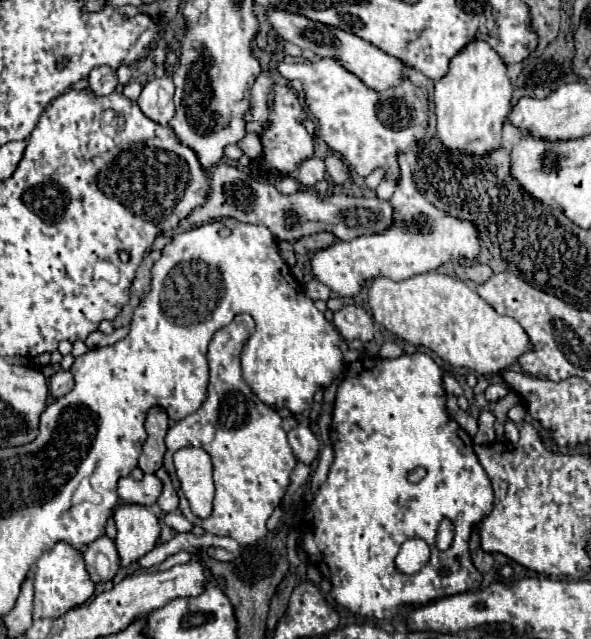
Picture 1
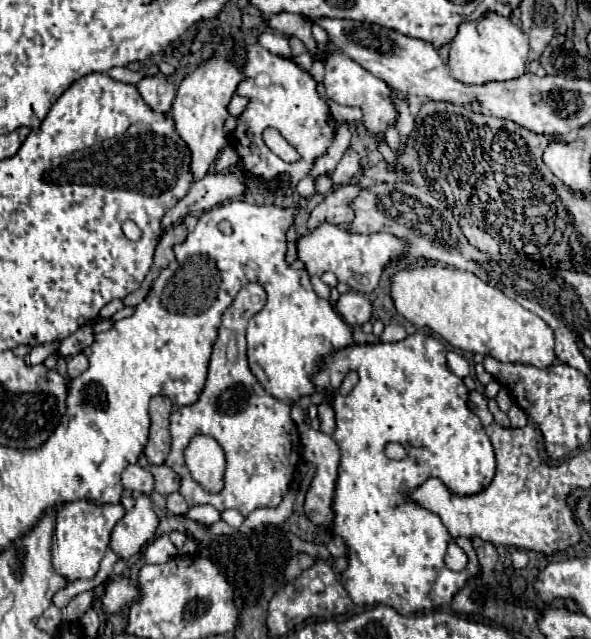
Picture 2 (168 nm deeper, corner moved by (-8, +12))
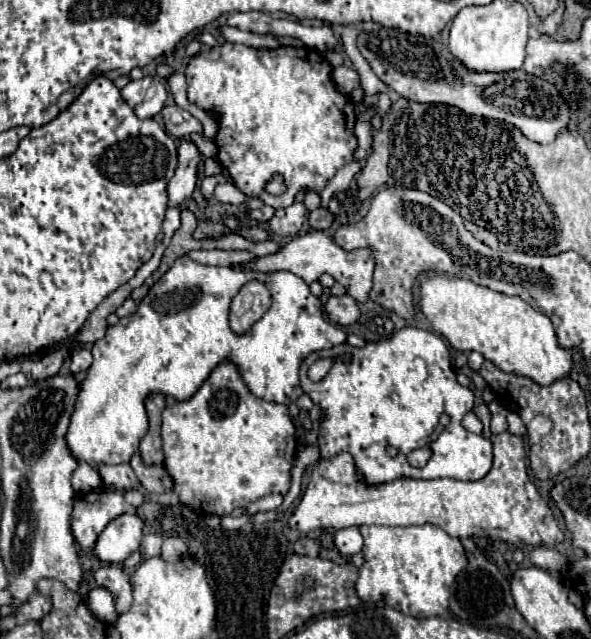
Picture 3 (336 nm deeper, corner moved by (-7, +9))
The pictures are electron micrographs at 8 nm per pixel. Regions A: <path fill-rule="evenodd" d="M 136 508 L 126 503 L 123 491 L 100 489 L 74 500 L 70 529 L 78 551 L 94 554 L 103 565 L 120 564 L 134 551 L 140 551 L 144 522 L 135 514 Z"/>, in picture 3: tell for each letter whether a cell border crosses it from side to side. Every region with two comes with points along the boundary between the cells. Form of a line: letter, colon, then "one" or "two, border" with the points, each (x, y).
A: two, border (134, 513), (124, 512), (119, 514), (96, 538), (93, 548), (94, 553)

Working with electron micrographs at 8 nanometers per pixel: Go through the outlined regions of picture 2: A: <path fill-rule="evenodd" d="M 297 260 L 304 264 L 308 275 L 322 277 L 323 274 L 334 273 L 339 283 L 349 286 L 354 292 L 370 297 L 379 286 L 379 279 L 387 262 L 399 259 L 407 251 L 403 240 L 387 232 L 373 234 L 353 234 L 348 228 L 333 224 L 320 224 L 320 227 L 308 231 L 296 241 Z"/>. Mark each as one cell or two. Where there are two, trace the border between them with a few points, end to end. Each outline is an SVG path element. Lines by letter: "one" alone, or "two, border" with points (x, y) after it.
A: one

